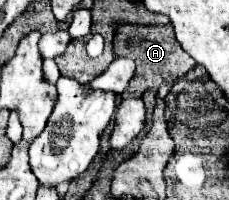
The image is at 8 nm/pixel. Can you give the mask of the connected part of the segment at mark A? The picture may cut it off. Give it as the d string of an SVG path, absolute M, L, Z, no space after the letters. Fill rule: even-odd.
M122 24L114 34L114 54L134 60L136 70L130 86L122 92L122 98L140 98L146 90L156 90L162 84L174 84L182 78L196 62L182 50L174 38L174 28L166 26L140 26L140 24Z

